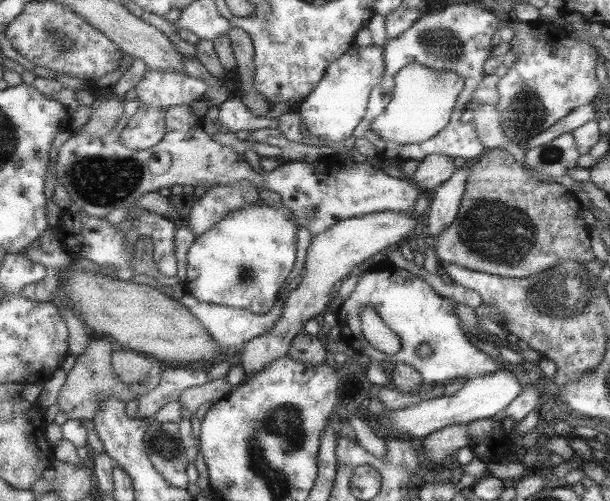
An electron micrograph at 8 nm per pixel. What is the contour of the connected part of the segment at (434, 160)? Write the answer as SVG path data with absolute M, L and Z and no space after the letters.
M442 153L428 155L420 163L411 180L424 191L432 189L437 191L458 172L459 168L454 159Z

